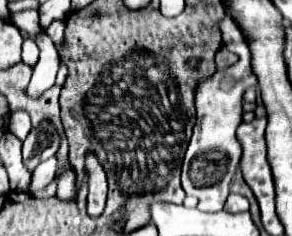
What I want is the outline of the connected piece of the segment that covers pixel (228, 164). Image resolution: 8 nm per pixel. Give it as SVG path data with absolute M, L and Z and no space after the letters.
M230 16L219 23L222 32L222 41L225 48L239 54L239 61L223 71L217 71L211 77L203 77L197 83L195 89L195 109L197 109L197 121L195 129L183 159L183 173L181 173L181 185L187 195L193 195L199 199L199 211L215 213L221 211L227 195L231 179L239 167L241 159L241 145L235 137L235 129L243 121L243 93L247 87L257 85L257 77L251 71L249 63L249 47Z

